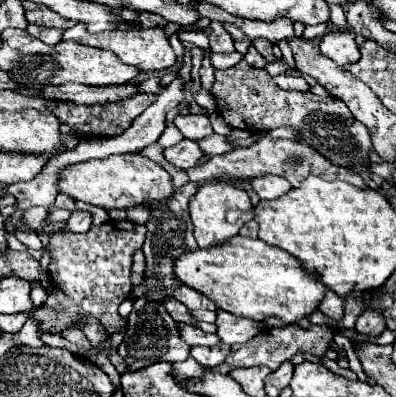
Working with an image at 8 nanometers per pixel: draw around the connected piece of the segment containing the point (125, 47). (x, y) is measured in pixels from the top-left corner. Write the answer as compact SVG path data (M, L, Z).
M80 24L72 26L70 30L64 32L64 40L74 40L86 46L96 46L96 48L106 48L112 50L124 64L132 64L136 68L140 68L142 72L160 72L166 70L170 66L176 64L176 54L168 42L168 36L162 28L146 28L146 30L134 30L132 26L126 26L126 30L106 30L100 34L86 34L86 28Z

